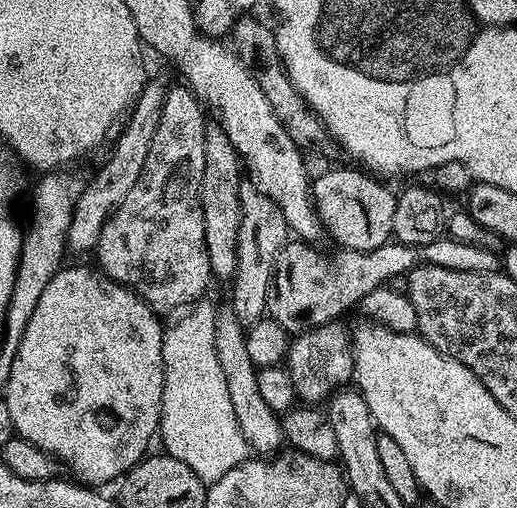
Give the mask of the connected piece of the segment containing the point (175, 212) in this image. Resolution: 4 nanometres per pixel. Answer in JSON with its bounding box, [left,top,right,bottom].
[96,86,212,313]

